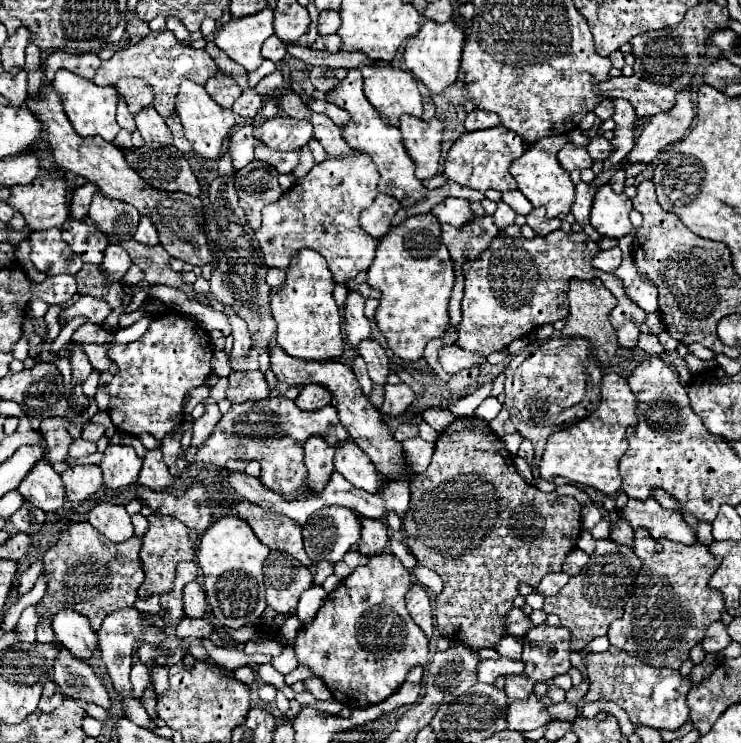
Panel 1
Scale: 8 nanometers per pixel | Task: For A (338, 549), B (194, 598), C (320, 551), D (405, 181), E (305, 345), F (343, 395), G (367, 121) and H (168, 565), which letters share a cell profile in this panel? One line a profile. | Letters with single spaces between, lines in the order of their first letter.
A C
B
D G
E
F
H

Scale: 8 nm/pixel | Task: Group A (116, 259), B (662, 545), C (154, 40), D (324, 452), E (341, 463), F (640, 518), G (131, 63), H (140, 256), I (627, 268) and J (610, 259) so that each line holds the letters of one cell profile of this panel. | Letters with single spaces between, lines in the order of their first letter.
A
B
C G
D
E
F
H
I
J

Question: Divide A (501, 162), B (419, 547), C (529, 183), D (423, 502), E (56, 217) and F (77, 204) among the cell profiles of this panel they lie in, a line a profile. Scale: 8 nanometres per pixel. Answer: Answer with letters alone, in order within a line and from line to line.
A
B D
C
E
F

